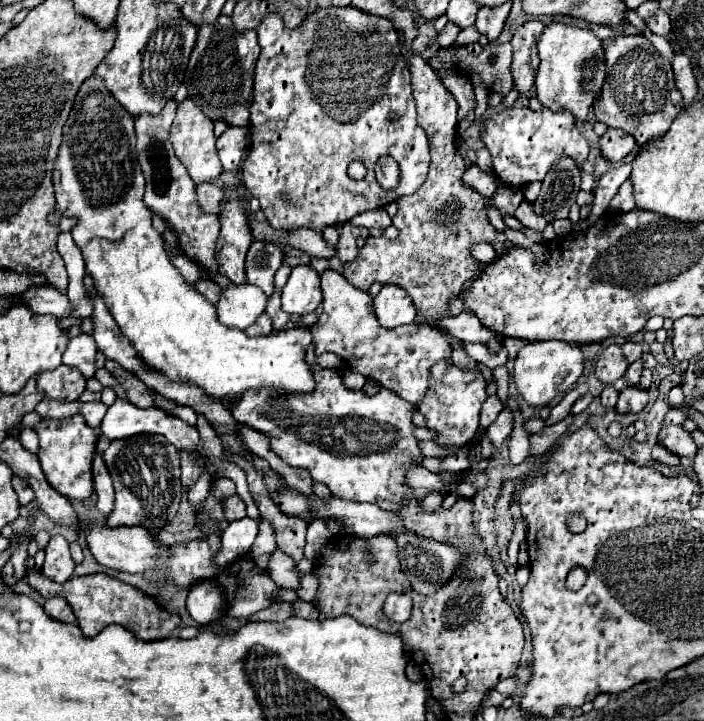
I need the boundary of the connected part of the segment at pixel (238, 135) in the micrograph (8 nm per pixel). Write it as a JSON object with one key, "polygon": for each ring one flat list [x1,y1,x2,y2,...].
{"polygon":[[228,128,218,138,218,156,222,160,224,170,236,170,240,168,242,158,248,154,248,130,246,128]]}

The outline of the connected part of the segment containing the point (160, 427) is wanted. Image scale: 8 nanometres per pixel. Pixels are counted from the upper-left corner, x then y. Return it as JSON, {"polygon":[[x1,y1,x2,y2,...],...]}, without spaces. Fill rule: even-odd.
{"polygon":[[116,400,104,420,102,420,102,426,100,426,102,434,106,440,120,440,120,438,128,438,128,436,134,436,134,434,162,434,166,436,178,450,196,450,198,446,198,430,194,426,190,426,188,422,164,412,162,408,138,408,134,406,132,402,128,400]]}

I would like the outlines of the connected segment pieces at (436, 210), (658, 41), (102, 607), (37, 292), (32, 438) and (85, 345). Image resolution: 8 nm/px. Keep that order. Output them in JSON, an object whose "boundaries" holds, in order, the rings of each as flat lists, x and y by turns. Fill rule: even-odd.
{"boundaries":[[[412,50,412,60,410,60,410,74,412,74,412,92,414,92,414,100,416,100,416,110,418,110,418,124,426,130,428,134,428,142,430,142,430,172,428,178,424,180,422,188,418,192,414,192,412,196,404,196,398,198,398,214,396,214,396,228,400,230,398,238,388,240,388,238,368,238,366,246,360,248,356,260,352,264,344,264,344,276,348,278,350,284,354,284,360,290,370,290,372,282,382,282,382,284,398,284,402,286,414,300,416,308,418,308,418,324,430,324,434,326,438,316,448,316,448,302,452,298,456,298,464,286,468,282,472,282,478,272,482,272,484,264,476,262,468,248,476,242,492,242,496,238,496,230,494,226,488,222,486,218,486,208,488,204,496,206,502,214,514,214,518,204,524,200,522,190,512,190,512,188,498,188,496,194,492,198,484,198,478,192,474,192,472,188,464,186,460,176,466,170,464,158,458,154,456,150,456,110,458,104,454,100,454,96,442,88,440,78,436,76,436,72,428,66,428,62]],[[642,28,640,30,650,42,652,42,652,46,664,56,664,58,668,58,668,60,672,60,672,48,670,48,670,44,668,44,668,40,666,38,662,38,662,36,656,36,654,32,650,32,648,28]],[[34,568,34,570,28,570,28,584,42,598,64,598,70,604,80,630,88,638,96,636,108,624,120,624,128,632,132,632,136,638,150,642,150,640,162,640,162,638,172,636,176,632,176,628,180,626,178,614,158,608,150,596,146,596,144,592,136,590,134,586,124,584,124,582,120,582,108,574,74,576,64,584,56,584]],[[52,286,44,288,28,288,18,300,38,314,52,314,56,318,68,318,72,314,72,304,68,304,68,296,56,292]],[[23,428,19,439,22,445,30,452,37,454,39,450,39,439,32,428]],[[80,334,68,342,68,348,62,356,66,366,76,366,86,378,92,378,96,372,96,342,88,334]]]}

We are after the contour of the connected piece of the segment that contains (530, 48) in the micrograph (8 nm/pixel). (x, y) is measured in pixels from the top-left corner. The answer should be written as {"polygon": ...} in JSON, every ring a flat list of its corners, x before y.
{"polygon":[[530,20,516,28,512,36,512,48,514,48,514,62,512,62,512,76,514,86,520,90,520,94,530,96,534,90,534,78,538,68,538,38,542,34,544,24,540,20]]}

